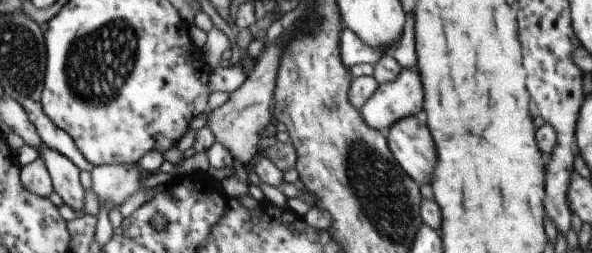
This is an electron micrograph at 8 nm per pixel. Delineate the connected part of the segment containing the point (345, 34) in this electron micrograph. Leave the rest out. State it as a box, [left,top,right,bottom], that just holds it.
[340,26,390,68]

